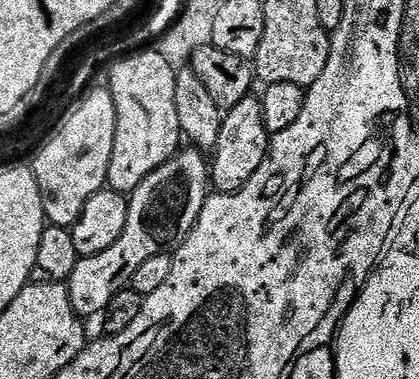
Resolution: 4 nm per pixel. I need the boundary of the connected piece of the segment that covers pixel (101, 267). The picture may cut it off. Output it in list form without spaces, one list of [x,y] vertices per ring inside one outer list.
[[[182,151],[179,155],[178,152],[171,154],[133,191],[128,199],[128,217],[121,237],[111,247],[104,249],[104,253],[79,258],[70,274],[70,304],[80,317],[94,315],[97,311],[105,312],[115,296],[133,280],[136,269],[148,261],[148,257],[156,257],[181,244],[196,225],[202,206],[206,203],[207,179],[207,156],[205,159],[198,151]]]

